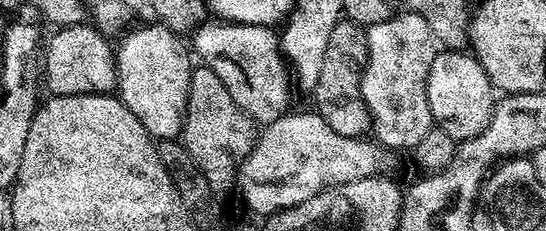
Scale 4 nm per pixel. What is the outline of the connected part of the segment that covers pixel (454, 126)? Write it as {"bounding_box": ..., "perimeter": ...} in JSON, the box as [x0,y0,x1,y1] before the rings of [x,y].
{"bounding_box":[428,50,494,142],"perimeter":[[[464,50],[437,51],[428,79],[430,110],[435,127],[439,131],[441,128],[452,142],[469,140],[486,130],[494,107],[492,95],[494,89],[490,78],[475,56]]]}

